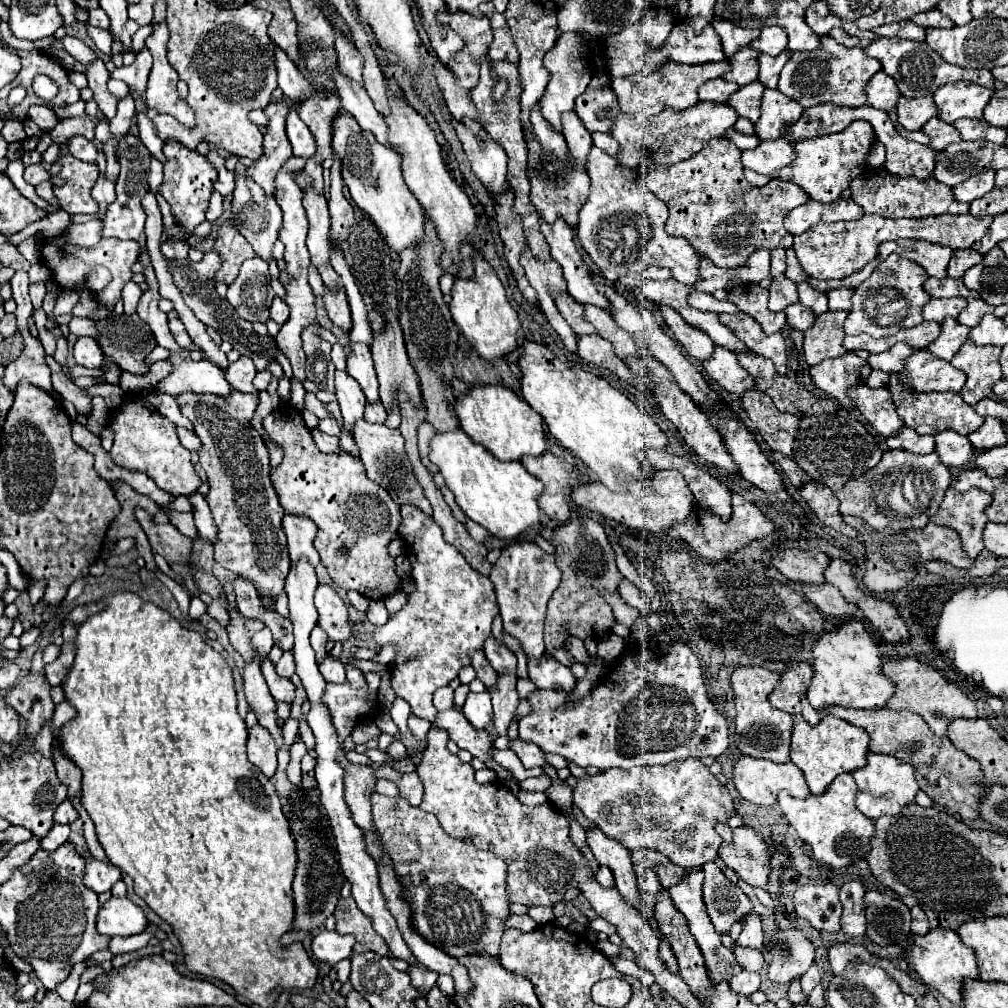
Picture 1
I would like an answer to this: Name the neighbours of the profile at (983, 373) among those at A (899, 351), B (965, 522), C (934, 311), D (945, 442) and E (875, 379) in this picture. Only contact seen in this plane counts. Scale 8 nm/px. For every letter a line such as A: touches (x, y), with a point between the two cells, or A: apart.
A: apart
B: apart
C: apart
D: apart
E: apart

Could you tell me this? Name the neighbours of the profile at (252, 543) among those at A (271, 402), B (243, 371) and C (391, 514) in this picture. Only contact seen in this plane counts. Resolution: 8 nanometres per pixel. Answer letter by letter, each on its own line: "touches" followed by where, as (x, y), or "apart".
A: touches (253, 415)
B: touches (245, 393)
C: touches (276, 493)

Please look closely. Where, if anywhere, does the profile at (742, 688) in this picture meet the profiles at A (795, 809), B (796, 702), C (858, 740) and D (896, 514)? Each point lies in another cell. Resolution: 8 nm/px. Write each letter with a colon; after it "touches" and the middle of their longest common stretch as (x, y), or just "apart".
A: apart
B: touches (772, 704)
C: touches (790, 739)
D: apart

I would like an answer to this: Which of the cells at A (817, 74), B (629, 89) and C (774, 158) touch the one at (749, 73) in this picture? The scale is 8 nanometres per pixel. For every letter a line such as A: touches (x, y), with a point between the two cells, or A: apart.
A: apart
B: touches (729, 69)
C: apart

